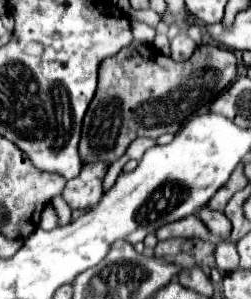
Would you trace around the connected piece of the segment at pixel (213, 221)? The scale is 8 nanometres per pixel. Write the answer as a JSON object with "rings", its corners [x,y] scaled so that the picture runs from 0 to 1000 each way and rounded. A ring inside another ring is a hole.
{"rings":[[[801,696],[785,729],[833,763],[833,776],[849,783],[849,803],[888,803],[888,789],[912,789],[912,776],[920,776],[920,742],[904,736],[904,722],[888,709],[865,709],[841,696]]]}

